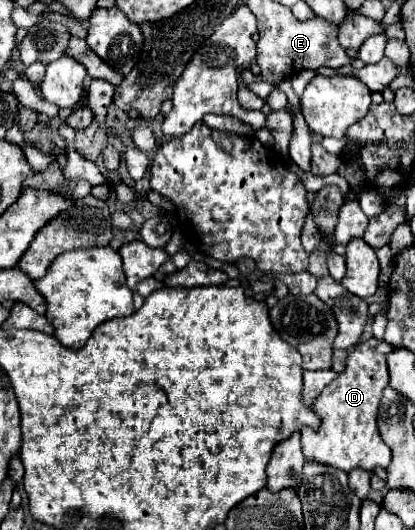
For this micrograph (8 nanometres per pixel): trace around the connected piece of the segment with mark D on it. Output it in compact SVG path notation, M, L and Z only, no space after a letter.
M372 337L364 343L358 343L348 353L344 371L314 401L312 411L322 419L322 425L318 429L300 429L302 451L306 459L332 465L346 473L356 467L362 467L366 471L372 471L374 467L388 467L390 447L384 445L384 441L378 435L376 417L382 391L388 387L386 355L390 351L392 347L386 341Z

